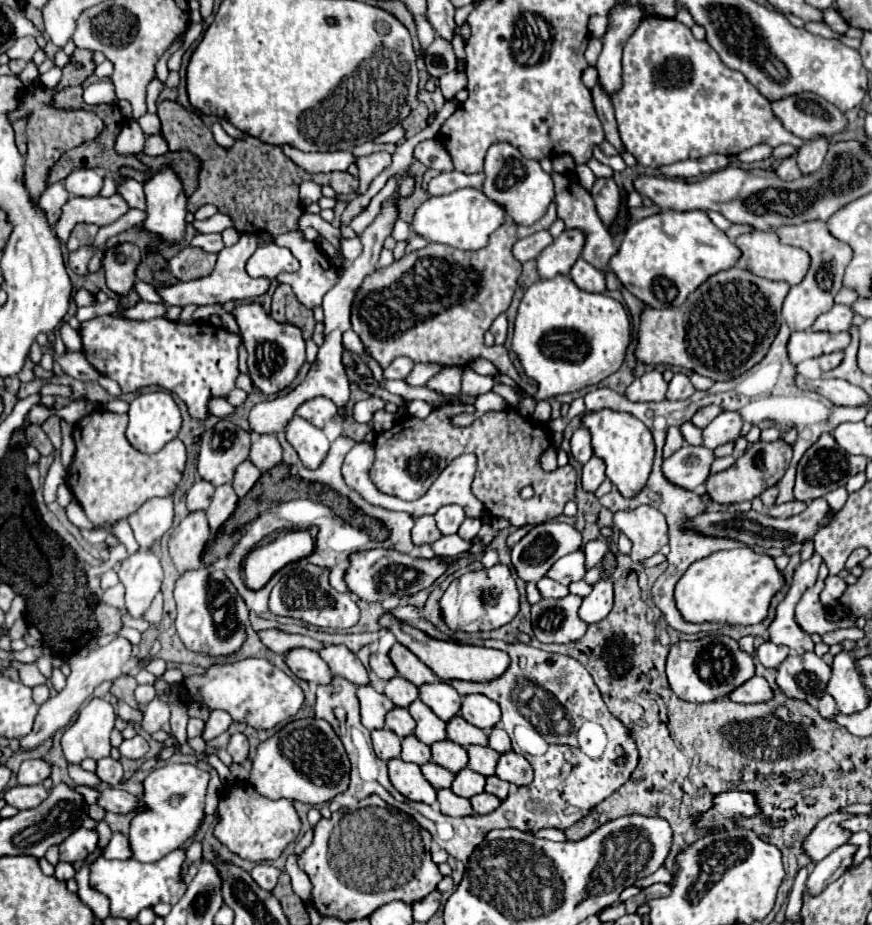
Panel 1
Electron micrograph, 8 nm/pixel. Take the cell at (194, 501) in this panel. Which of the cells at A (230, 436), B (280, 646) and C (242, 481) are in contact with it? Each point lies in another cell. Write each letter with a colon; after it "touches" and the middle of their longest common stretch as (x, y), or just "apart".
A: touches (207, 481)
B: apart
C: apart

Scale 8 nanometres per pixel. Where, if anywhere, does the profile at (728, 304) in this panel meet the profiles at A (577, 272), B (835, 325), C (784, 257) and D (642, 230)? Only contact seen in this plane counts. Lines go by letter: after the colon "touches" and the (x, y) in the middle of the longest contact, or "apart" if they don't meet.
A: apart
B: apart
C: touches (761, 276)
D: touches (690, 293)

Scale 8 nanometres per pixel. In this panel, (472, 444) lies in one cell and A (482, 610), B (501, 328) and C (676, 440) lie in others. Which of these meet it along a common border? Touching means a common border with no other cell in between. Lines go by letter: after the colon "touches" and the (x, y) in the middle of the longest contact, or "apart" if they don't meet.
A: apart
B: apart
C: apart

